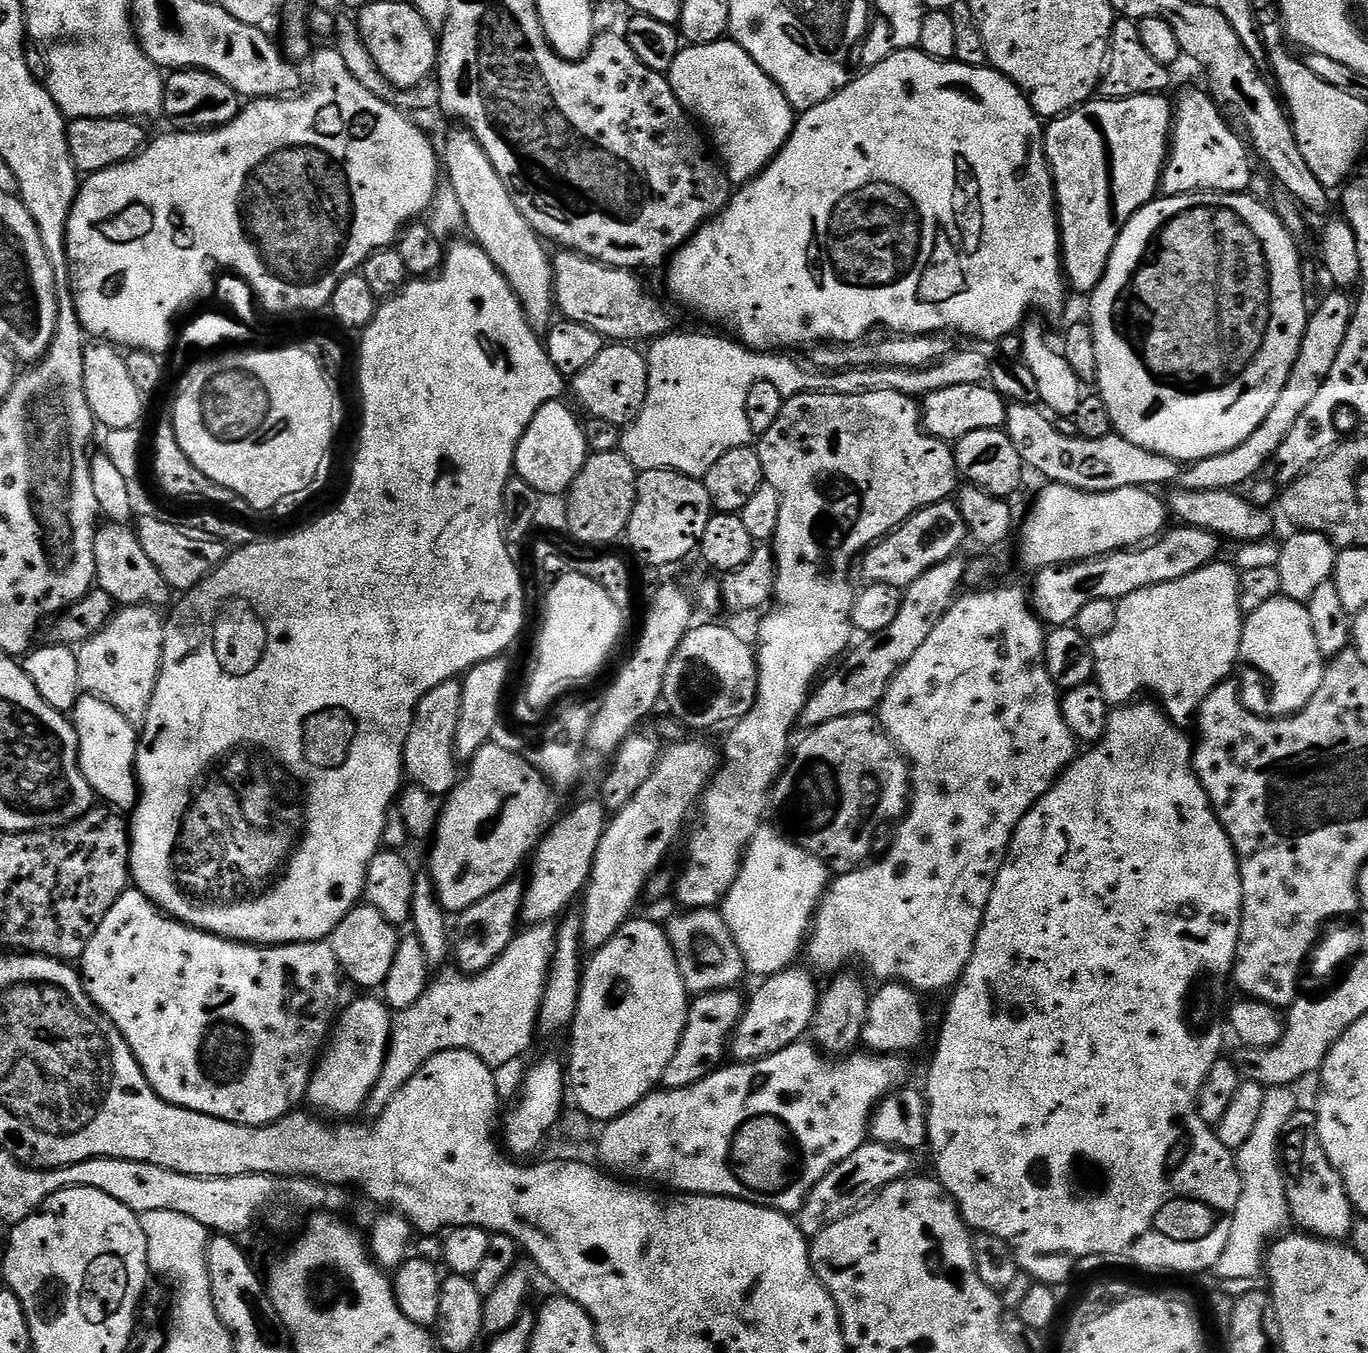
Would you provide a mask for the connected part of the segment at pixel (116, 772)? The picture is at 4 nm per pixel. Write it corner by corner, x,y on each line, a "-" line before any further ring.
81,695
72,707
70,719
78,734
78,762
86,782
105,805
121,814
131,813
138,799
136,782
136,746
138,728
122,713
114,710
110,702
97,696

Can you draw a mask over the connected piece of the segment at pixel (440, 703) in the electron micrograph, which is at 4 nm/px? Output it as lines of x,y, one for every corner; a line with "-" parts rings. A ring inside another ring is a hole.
459,679
442,682
442,686
434,686
418,702
416,707
416,717
410,726
410,734
406,738
404,747
404,772
411,783
422,786
432,796
437,798
447,797
448,793
456,787
458,783
458,772
456,776
456,764
458,757
456,754
456,735
458,734
458,718
462,710
462,683

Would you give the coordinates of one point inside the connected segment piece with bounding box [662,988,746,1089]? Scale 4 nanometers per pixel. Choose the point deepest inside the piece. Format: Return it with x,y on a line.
712,1017

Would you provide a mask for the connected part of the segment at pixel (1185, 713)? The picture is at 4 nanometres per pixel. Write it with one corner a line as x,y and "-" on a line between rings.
1213,562
1207,564
1204,568
1194,570
1194,574
1186,574
1177,580
1171,580
1165,584
1155,584
1154,586
1146,586
1142,590
1134,590
1134,594
1126,594
1118,602
1118,618
1114,622
1114,627
1110,630
1110,634
1106,634
1102,638
1092,641
1092,653
1094,654
1094,670
1096,671
1094,683
1100,687
1102,694
1106,698
1109,706
1123,706
1133,703
1137,699
1139,692
1153,692
1155,699
1161,708
1167,714
1168,719
1177,726
1183,724
1191,725
1196,719
1196,713
1199,712
1202,702
1206,702
1206,698
1212,691
1225,683
1229,679
1228,676
1233,675
1234,669
1237,667
1240,658
1240,639
1242,638
1242,630
1244,629
1245,617
1240,609
1240,579
1241,573
1238,571
1237,565
1220,564
1221,562

